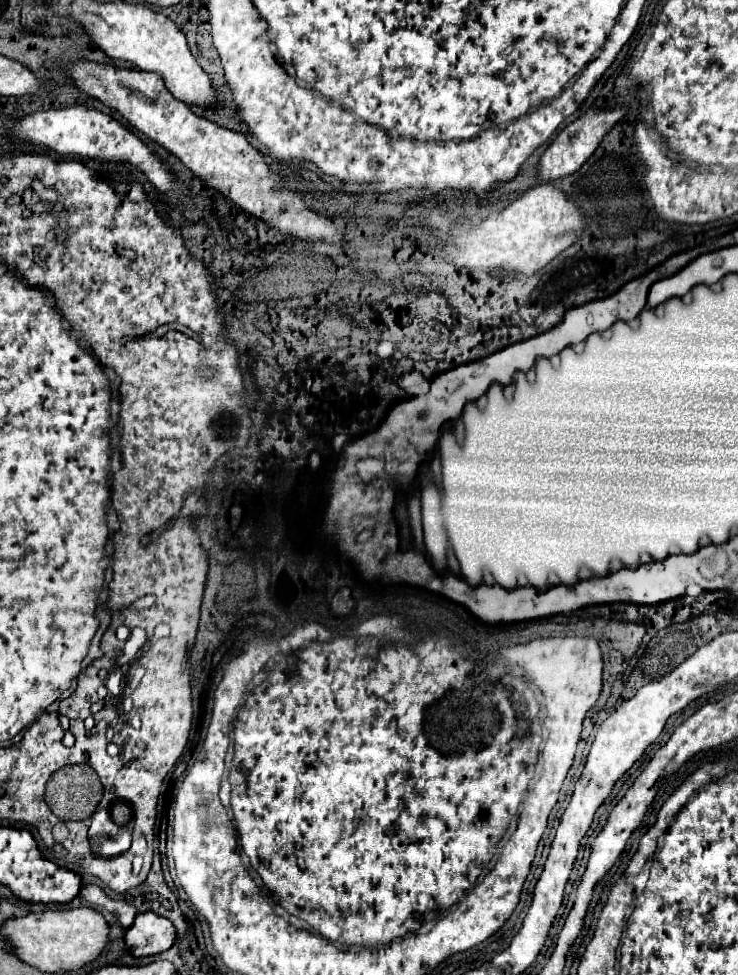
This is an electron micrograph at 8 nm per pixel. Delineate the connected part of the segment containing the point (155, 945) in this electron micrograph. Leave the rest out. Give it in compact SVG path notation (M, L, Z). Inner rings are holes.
M139 913L133 927L125 931L125 945L135 957L149 957L167 951L175 943L175 927L157 913Z

